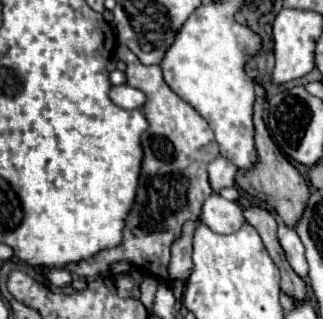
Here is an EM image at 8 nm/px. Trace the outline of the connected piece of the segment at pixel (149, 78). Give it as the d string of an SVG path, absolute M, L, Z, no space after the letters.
M117 45L115 57L127 63L127 85L143 91L147 97L147 103L141 109L149 121L149 129L141 135L141 175L133 207L125 219L121 245L105 249L99 255L89 257L85 261L79 261L75 271L87 277L103 273L111 263L127 261L135 267L141 267L143 273L167 281L171 245L181 235L183 225L187 221L199 221L203 199L207 199L207 195L213 193L207 175L207 161L219 155L219 147L207 121L187 101L173 93L169 85L163 81L159 65L141 65L139 59L123 45Z

